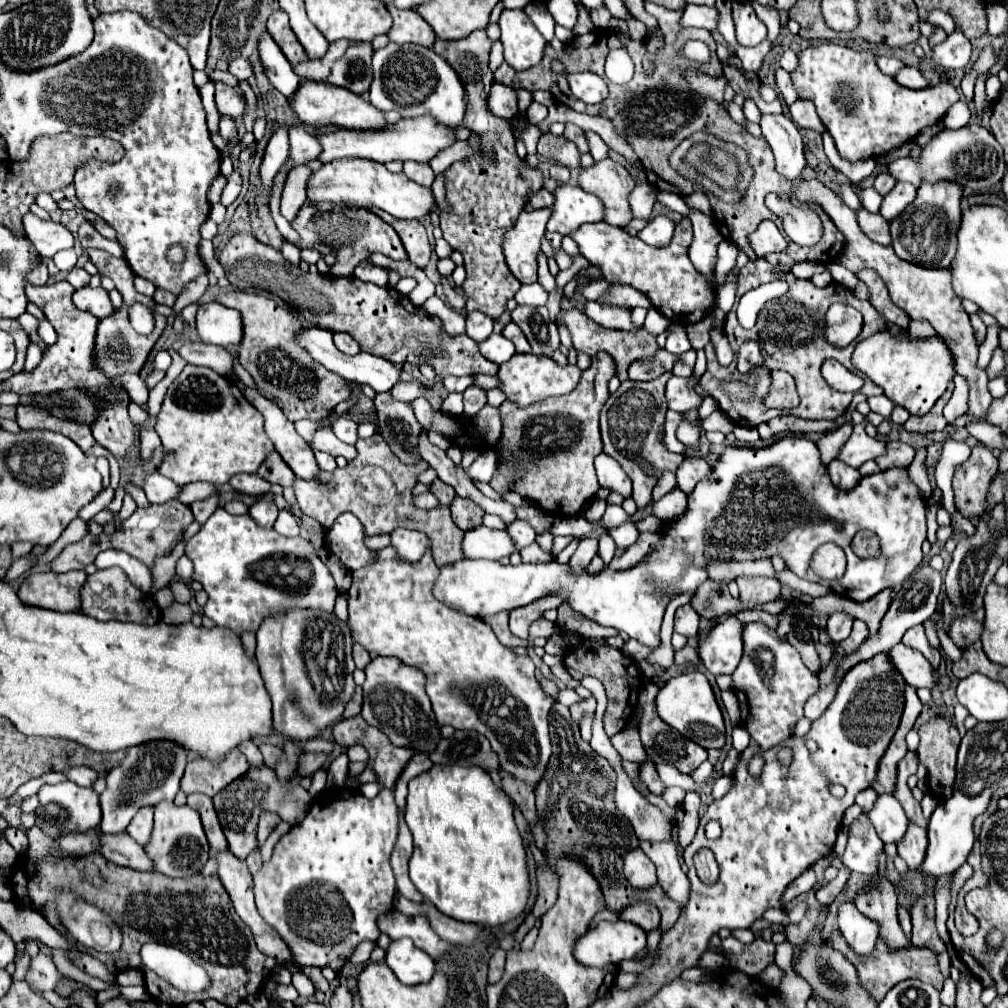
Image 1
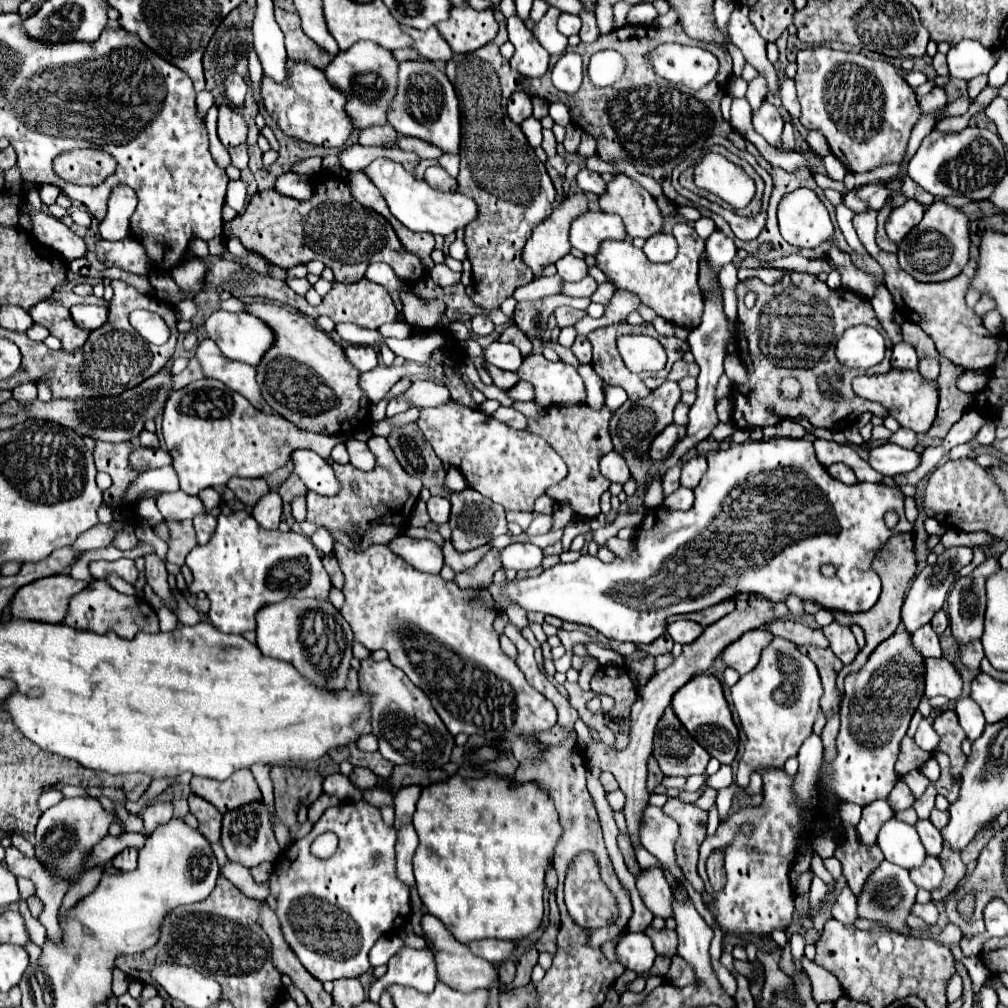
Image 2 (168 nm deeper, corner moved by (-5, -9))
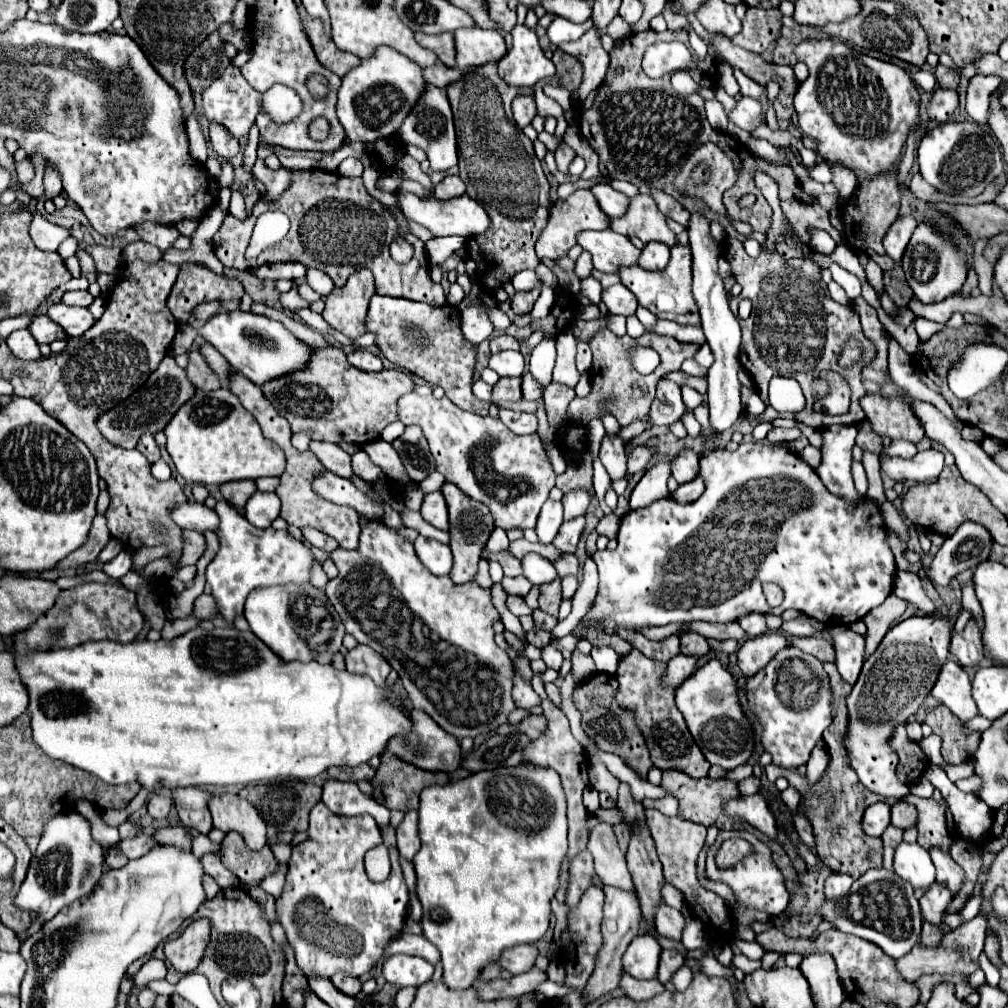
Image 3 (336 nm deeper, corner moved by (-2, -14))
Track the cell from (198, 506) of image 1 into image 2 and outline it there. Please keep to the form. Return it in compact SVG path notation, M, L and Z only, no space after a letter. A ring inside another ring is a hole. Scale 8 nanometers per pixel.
M199 515L197 519L193 519L193 527L197 531L197 539L199 539L199 545L207 545L213 531L215 531L215 523L217 519L211 517L211 515Z

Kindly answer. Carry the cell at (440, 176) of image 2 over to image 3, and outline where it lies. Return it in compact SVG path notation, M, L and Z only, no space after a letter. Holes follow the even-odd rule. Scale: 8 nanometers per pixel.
M448 176L440 184L434 186L434 196L442 198L442 200L462 196L464 192L466 192L466 186L464 186L464 182L458 176Z

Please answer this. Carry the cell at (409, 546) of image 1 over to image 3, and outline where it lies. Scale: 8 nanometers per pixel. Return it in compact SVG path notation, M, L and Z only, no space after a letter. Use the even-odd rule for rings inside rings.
M418 536L414 542L414 550L422 564L436 576L444 576L452 570L452 552L450 546L440 544L438 540L428 540L424 536Z

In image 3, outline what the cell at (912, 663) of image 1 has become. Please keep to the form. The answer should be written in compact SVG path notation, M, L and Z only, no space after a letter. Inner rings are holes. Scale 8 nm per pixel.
M948 660L942 666L942 672L938 674L938 680L930 692L940 704L952 710L962 722L974 718L978 714L972 692L970 692L970 678L962 670L960 664L954 660Z

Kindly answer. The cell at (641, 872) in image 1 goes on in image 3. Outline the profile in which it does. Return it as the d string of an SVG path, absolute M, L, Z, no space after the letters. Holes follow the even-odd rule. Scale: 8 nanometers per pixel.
M658 904L658 912L654 912L654 926L658 934L680 940L682 928L684 928L684 918L678 910L670 908L668 904Z

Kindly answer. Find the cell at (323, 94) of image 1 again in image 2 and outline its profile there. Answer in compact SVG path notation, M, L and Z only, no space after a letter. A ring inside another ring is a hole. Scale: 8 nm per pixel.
M287 59L287 77L281 83L275 83L271 77L263 75L261 93L267 113L289 137L295 137L311 145L339 149L345 145L353 131L353 123L349 123L349 117L345 117L343 109L345 95L331 87L325 79L325 73L313 67L311 63Z

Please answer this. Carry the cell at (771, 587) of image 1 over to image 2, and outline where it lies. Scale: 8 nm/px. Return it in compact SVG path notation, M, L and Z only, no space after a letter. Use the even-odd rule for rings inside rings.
M751 595L747 611L743 611L743 613L731 611L717 623L709 625L701 633L701 637L695 639L695 643L689 643L683 647L683 653L673 661L673 665L669 665L663 671L657 671L653 675L653 679L649 679L649 683L639 689L639 699L635 701L633 711L631 711L631 743L627 749L611 751L611 749L607 749L607 745L598 742L586 750L585 757L588 763L599 767L601 771L611 771L615 775L615 779L619 781L619 789L625 793L625 819L627 819L627 831L631 835L633 845L639 845L639 829L641 829L641 821L643 821L641 817L643 817L643 809L649 805L649 797L651 797L651 793L645 787L645 781L647 781L647 759L651 755L655 727L657 727L657 721L661 719L663 711L671 705L671 697L689 679L693 679L699 673L705 673L729 643L737 641L743 633L747 633L751 629L759 629L771 621L783 619L787 613L789 613L789 609L783 603L769 603L767 599L761 599L761 595Z

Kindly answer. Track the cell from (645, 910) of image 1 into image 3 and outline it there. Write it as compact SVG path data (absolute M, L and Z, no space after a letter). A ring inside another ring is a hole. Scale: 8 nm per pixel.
M662 950L660 956L660 968L658 968L658 980L664 984L670 980L670 976L684 964L684 956L678 950Z

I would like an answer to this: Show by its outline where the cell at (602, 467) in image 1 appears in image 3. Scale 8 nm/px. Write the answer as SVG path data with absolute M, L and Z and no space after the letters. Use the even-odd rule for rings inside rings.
M604 438L600 448L600 460L610 474L612 480L620 480L626 476L626 454L624 454L624 442L616 438Z

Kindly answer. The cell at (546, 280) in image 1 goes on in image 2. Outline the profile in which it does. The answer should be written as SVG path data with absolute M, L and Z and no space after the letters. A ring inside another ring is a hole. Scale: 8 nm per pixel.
M587 275L577 283L565 283L561 291L563 295L571 295L571 297L591 297L597 291L597 283L591 275Z

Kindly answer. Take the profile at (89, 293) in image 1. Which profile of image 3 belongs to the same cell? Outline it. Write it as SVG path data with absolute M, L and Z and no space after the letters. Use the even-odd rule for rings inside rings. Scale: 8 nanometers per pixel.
M66 304L50 306L48 316L56 324L60 324L70 338L82 336L94 324L94 316L90 314L88 308L74 308L74 306L66 306Z

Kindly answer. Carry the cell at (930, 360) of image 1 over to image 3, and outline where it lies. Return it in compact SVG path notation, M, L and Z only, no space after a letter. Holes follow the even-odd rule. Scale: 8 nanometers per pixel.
M866 394L860 404L874 432L878 432L880 436L888 436L892 440L902 438L914 444L924 438L918 416L910 412L910 404L906 404L902 396L890 396L890 400L886 400L878 394Z

